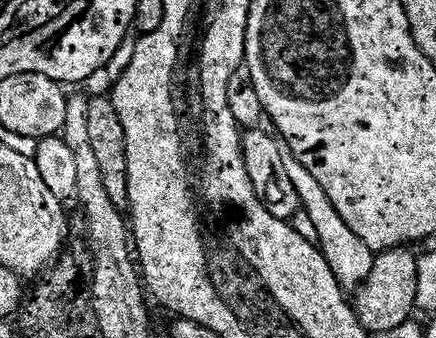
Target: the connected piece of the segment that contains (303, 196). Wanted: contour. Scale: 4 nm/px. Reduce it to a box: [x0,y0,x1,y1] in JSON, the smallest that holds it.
[282,145,376,289]

